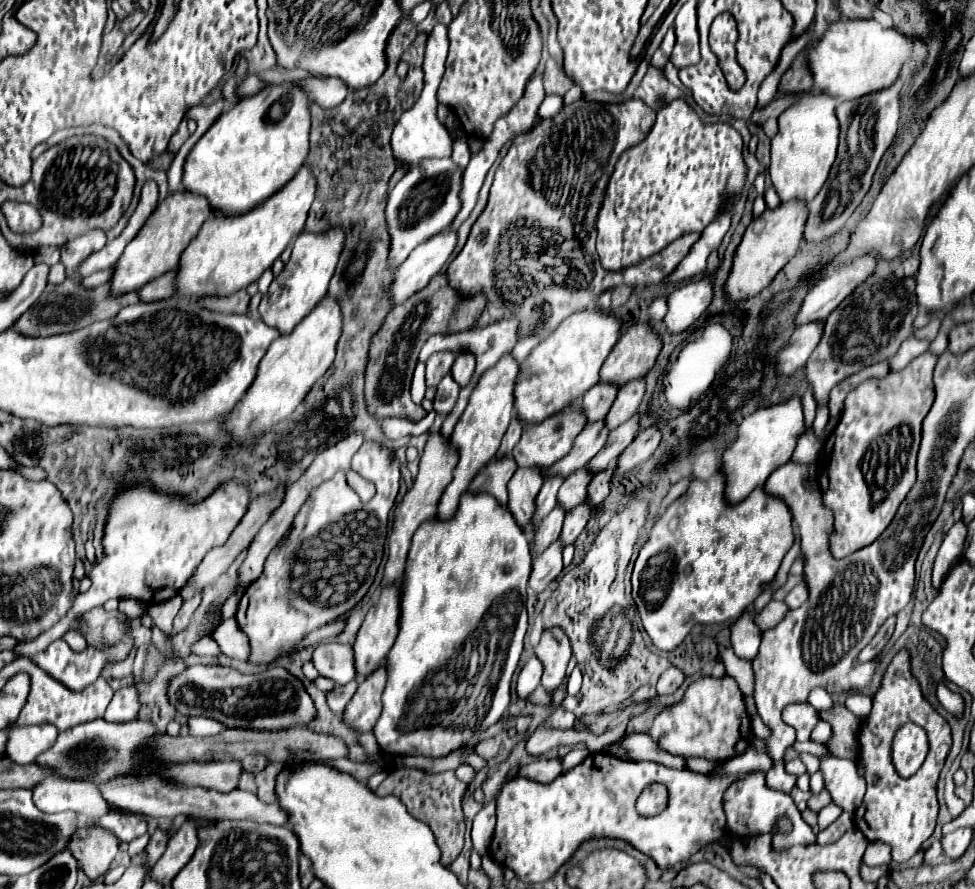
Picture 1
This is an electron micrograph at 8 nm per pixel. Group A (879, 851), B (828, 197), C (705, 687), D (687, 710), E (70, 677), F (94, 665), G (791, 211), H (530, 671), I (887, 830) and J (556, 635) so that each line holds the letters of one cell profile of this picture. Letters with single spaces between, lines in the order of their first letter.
A
B
C D
E F
G
H
I
J

